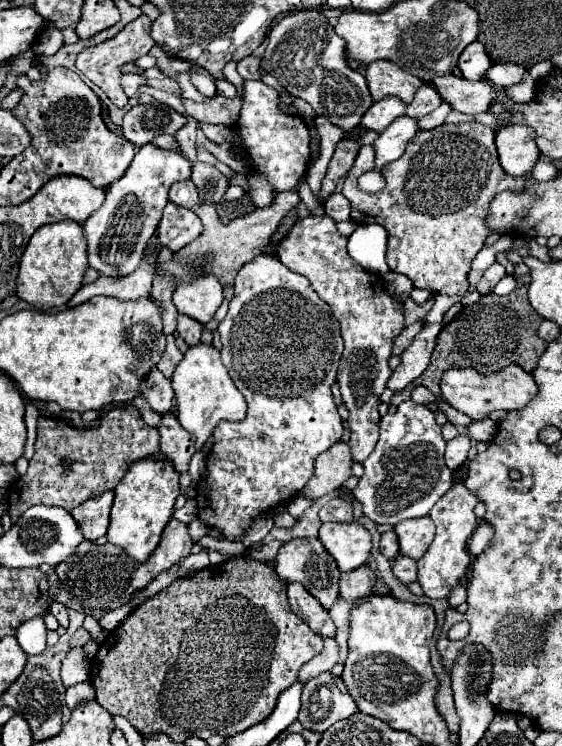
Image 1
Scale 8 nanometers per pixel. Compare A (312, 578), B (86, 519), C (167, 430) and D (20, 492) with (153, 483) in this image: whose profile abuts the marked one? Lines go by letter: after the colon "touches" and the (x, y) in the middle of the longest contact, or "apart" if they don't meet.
A: apart
B: touches (110, 512)
C: touches (172, 463)
D: touches (130, 465)

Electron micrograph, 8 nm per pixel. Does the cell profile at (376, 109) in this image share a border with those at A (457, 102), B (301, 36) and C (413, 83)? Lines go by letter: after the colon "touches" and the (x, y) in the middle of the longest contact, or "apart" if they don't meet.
A: apart
B: touches (365, 112)
C: touches (392, 96)

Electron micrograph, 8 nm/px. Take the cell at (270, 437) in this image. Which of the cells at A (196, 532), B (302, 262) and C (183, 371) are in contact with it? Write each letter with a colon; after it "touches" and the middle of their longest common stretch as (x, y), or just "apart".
A: touches (202, 522)
B: touches (325, 303)
C: touches (236, 388)

